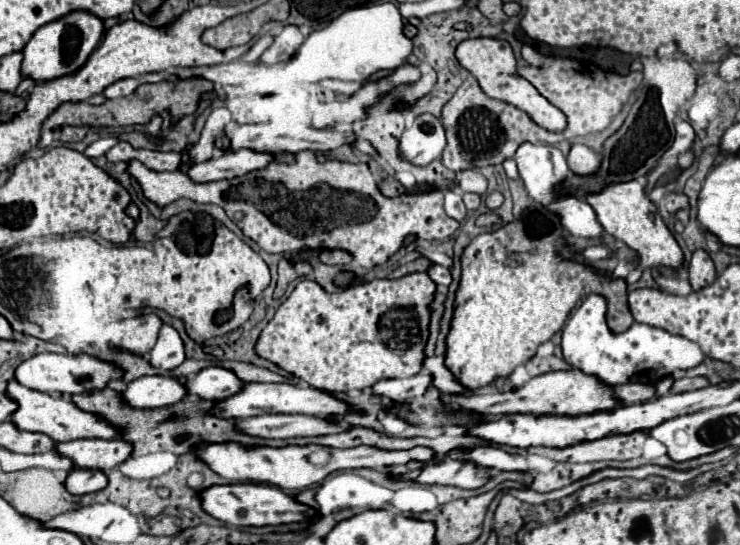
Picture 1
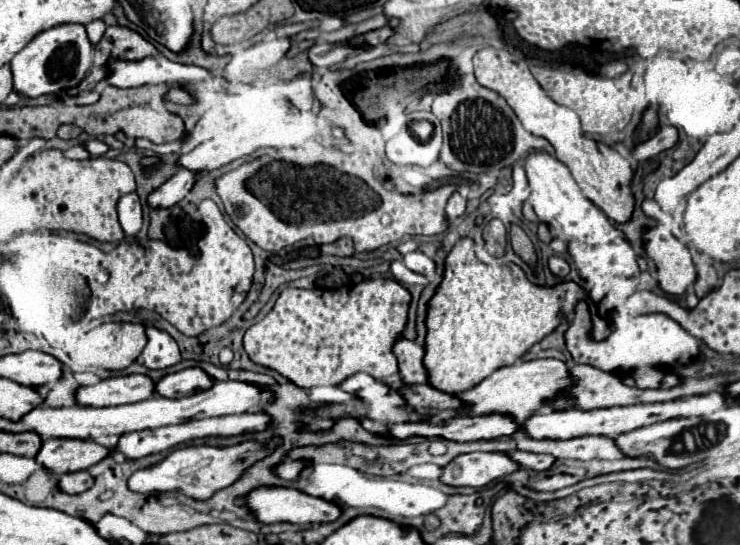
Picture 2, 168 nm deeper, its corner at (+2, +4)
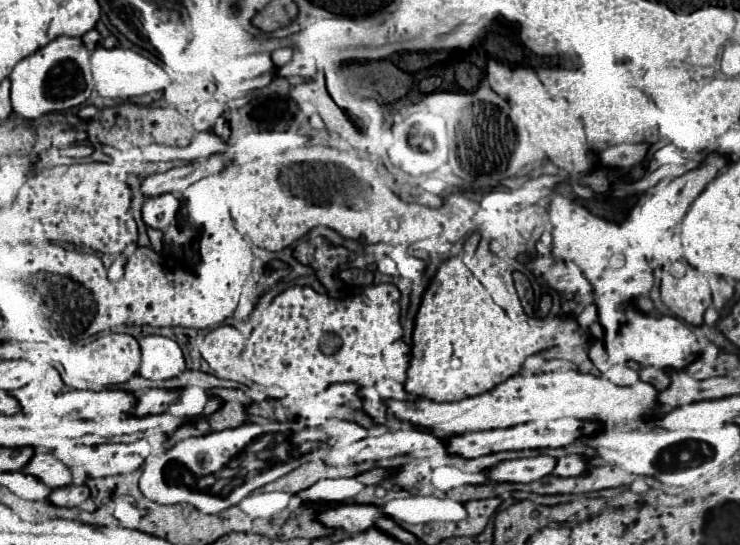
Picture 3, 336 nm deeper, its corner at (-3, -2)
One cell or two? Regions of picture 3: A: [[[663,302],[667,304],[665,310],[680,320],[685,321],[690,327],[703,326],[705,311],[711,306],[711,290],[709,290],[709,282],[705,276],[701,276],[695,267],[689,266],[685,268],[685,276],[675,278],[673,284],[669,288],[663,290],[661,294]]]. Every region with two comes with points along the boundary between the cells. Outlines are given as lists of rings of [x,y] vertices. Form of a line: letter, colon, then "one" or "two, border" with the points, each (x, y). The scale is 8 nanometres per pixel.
A: one

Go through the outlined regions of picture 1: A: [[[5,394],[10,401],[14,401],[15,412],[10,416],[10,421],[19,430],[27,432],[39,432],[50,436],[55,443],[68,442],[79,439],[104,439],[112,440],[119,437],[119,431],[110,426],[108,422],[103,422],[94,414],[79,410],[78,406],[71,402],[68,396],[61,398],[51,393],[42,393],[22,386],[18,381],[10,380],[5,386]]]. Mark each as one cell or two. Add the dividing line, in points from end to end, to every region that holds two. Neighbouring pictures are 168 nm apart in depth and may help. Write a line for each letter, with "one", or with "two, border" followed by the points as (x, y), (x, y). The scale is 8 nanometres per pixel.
A: one

